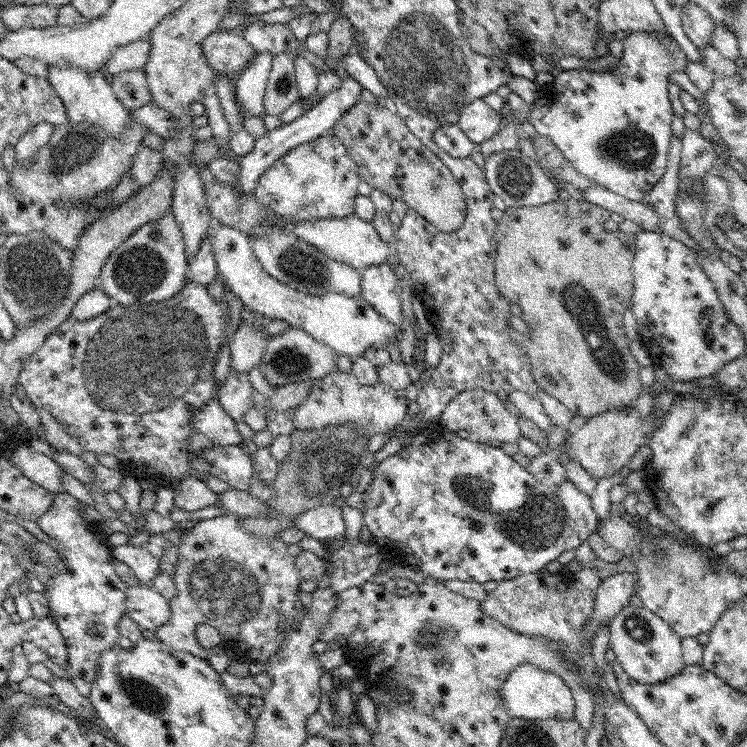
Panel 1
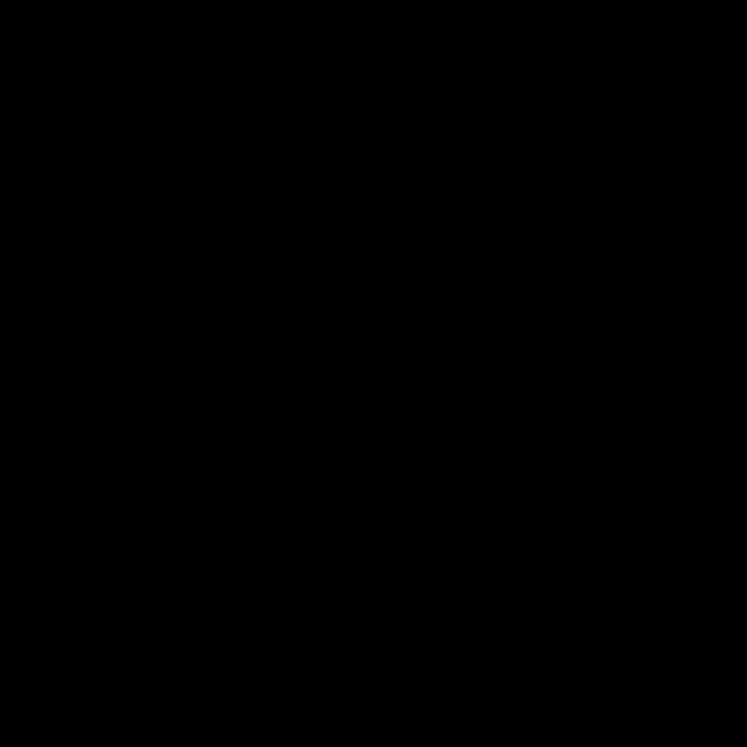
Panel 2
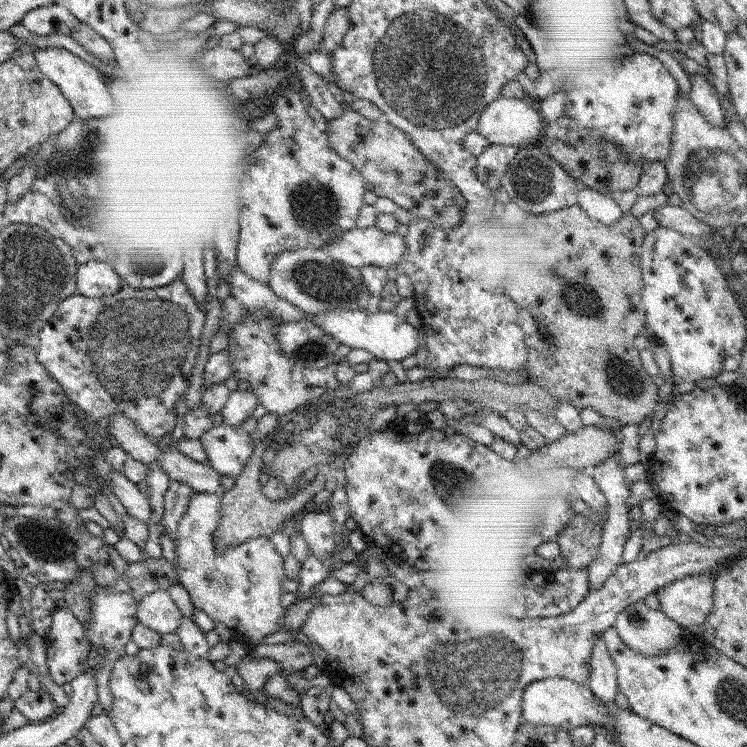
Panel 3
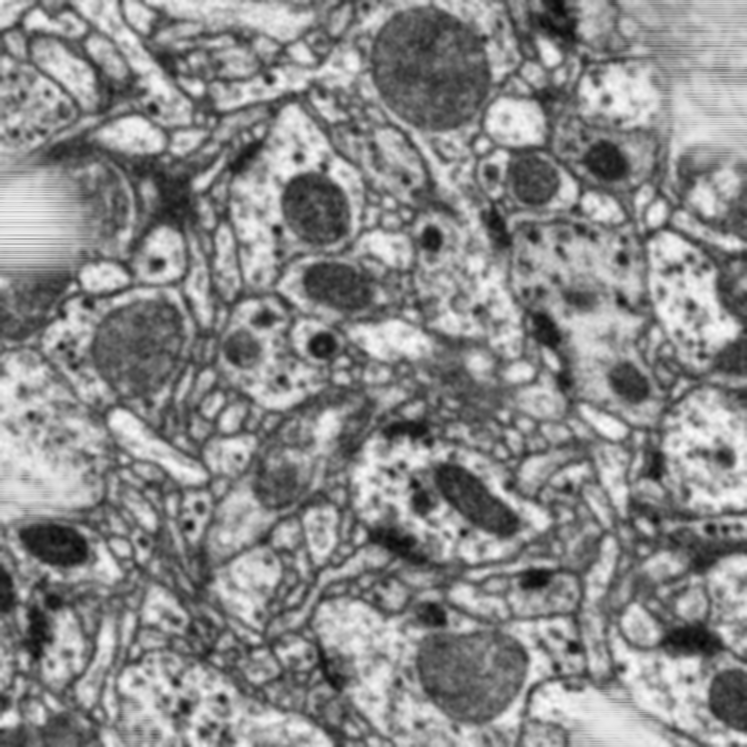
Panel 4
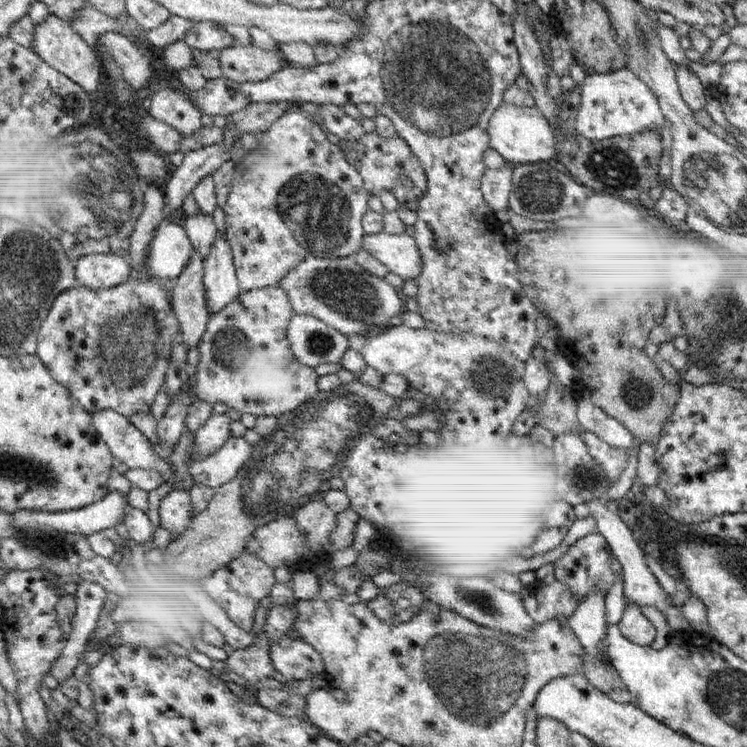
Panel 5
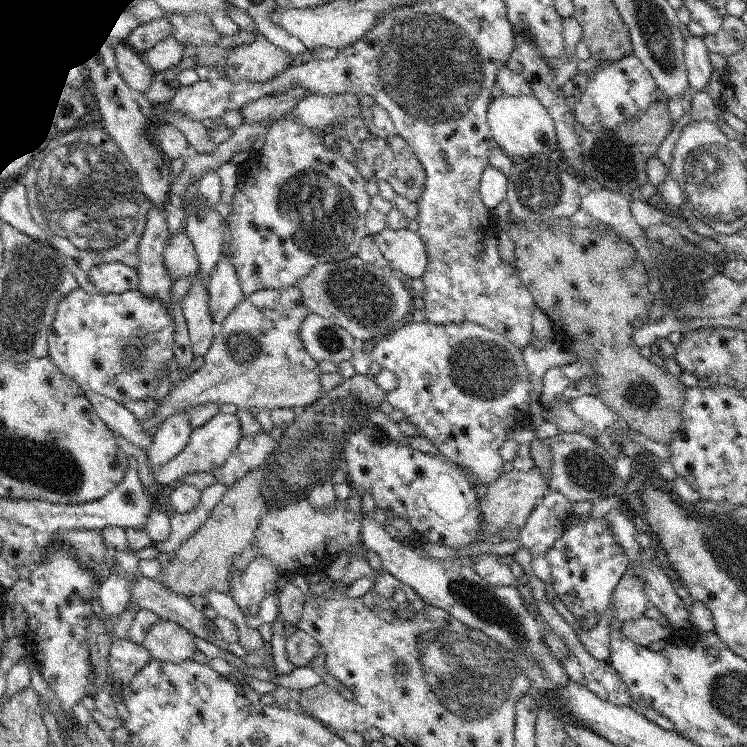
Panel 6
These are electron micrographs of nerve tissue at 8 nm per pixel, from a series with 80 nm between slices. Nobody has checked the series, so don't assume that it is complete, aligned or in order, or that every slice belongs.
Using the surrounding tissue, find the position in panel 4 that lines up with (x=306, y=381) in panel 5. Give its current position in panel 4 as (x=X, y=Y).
(x=315, y=378)

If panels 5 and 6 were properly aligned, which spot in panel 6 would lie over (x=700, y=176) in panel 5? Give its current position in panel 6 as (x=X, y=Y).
(x=697, y=170)

